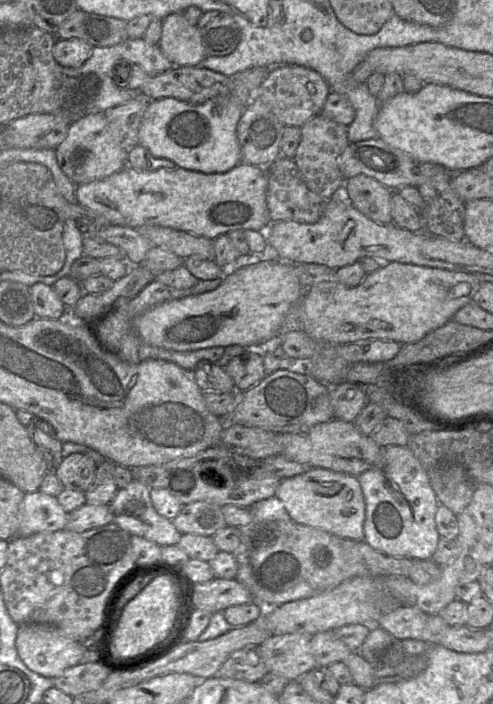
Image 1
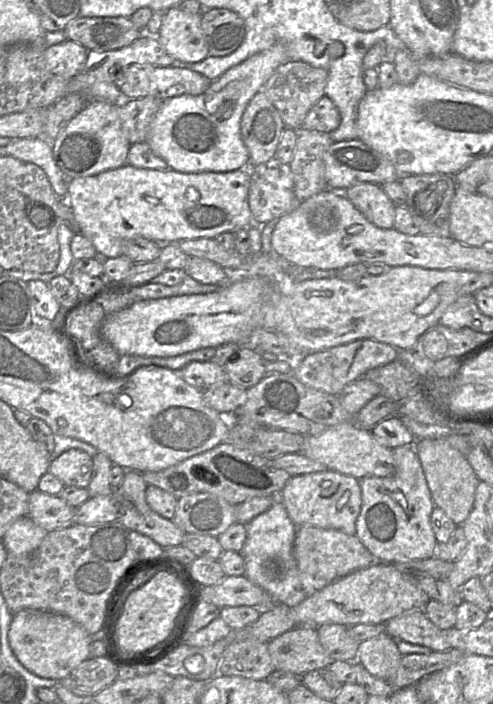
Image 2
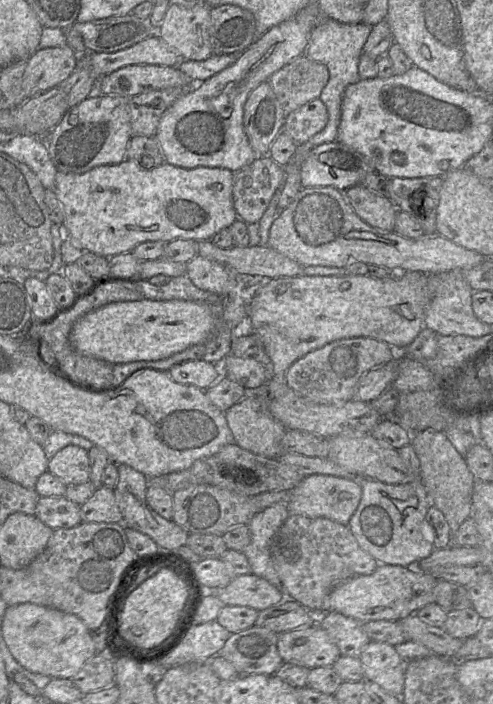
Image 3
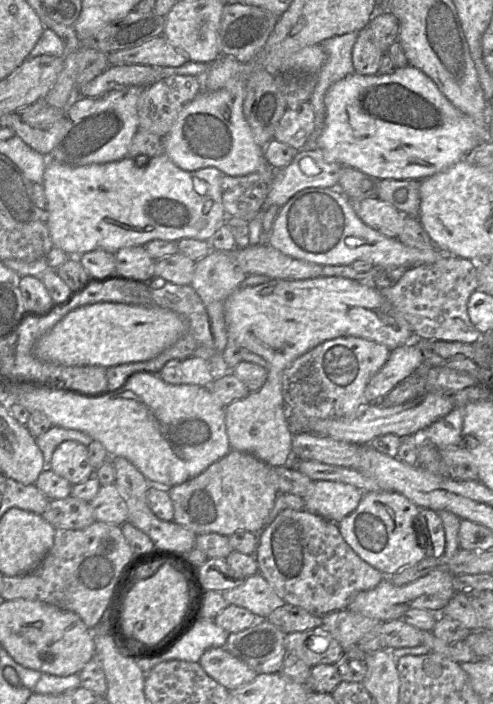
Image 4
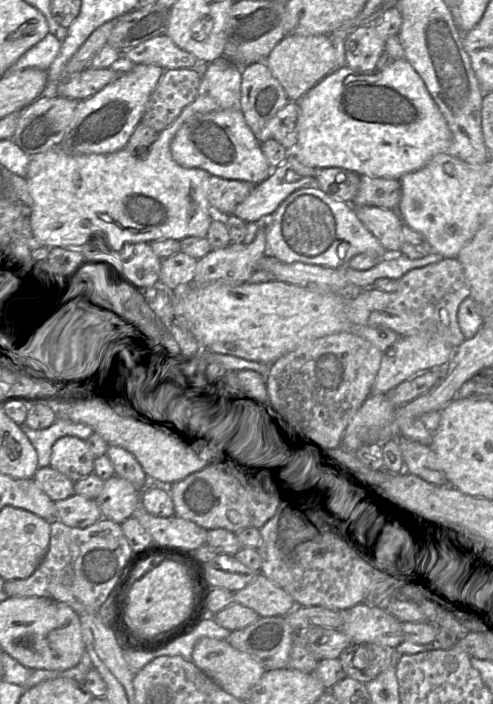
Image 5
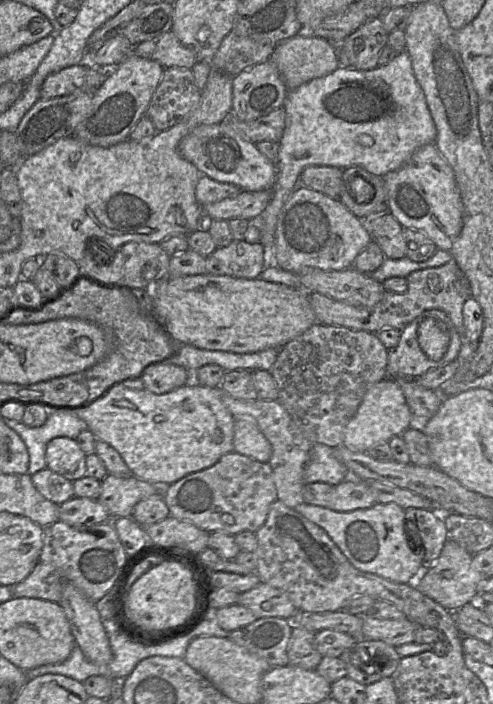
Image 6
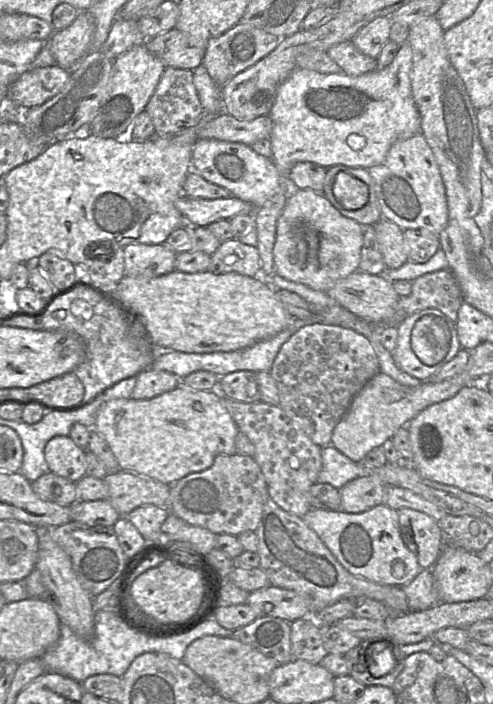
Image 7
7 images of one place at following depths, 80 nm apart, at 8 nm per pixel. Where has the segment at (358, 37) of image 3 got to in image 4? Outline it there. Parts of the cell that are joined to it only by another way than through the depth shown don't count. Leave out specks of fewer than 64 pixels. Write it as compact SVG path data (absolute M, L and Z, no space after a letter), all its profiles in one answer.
M358 32L334 36L321 43L328 57L316 76L316 86L308 102L315 112L315 130L302 149L312 150L317 147L317 141L324 129L326 108L325 94L337 81L355 72L352 60L353 46Z

